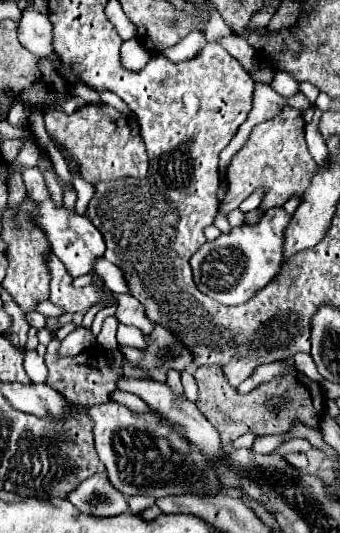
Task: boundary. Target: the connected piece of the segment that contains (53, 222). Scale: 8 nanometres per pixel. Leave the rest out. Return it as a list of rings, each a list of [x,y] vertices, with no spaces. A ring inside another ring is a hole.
[[[32,166],[32,168],[24,168],[22,170],[22,178],[24,178],[24,186],[28,190],[30,200],[36,204],[34,212],[32,212],[32,220],[34,224],[46,234],[52,250],[58,254],[58,258],[68,266],[68,272],[76,278],[82,274],[90,274],[94,272],[94,262],[98,258],[104,256],[104,240],[102,234],[90,224],[88,218],[68,210],[66,206],[56,206],[52,200],[52,194],[44,182],[42,172]]]

